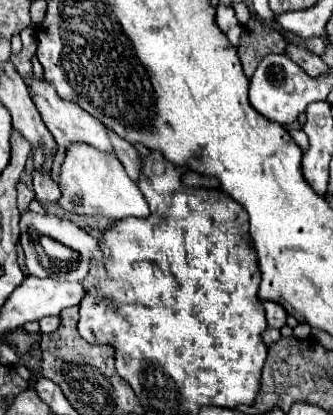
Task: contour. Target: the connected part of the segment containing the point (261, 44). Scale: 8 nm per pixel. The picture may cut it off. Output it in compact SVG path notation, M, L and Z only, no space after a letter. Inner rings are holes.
M252 17L240 35L238 55L244 67L244 73L252 77L258 63L269 53L284 53L284 37L280 31L264 25L260 19Z

